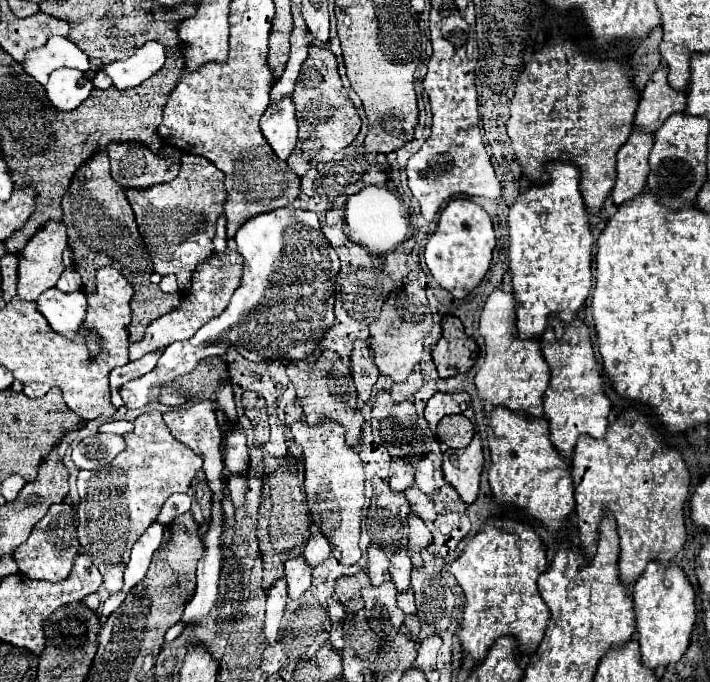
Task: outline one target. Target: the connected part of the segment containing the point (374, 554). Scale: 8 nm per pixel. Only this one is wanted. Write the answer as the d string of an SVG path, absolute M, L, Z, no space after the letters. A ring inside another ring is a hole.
M371 544L369 546L369 564L367 564L367 572L369 572L369 578L373 582L373 586L381 586L383 582L387 582L391 576L389 576L389 558L387 554L377 546L377 544Z

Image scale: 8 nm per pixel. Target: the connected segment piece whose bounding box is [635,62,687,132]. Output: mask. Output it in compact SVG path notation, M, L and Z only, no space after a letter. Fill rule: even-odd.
M661 62L661 66L655 70L645 90L641 92L641 102L635 114L635 126L647 132L655 132L671 114L683 112L685 104L687 104L687 92L669 86L667 66L665 62Z

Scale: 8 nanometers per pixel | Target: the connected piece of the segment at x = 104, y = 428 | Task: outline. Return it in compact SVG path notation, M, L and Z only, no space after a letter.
M111 420L111 422L103 422L103 424L99 426L99 432L125 434L125 432L131 432L131 422L127 422L127 420Z

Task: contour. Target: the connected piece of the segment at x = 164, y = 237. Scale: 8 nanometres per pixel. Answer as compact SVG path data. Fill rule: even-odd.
M183 154L181 170L175 180L145 190L125 190L125 194L137 216L137 226L151 254L155 272L161 276L175 274L179 292L189 292L197 264L213 254L211 240L215 236L215 222L223 214L227 200L225 174L203 156Z

